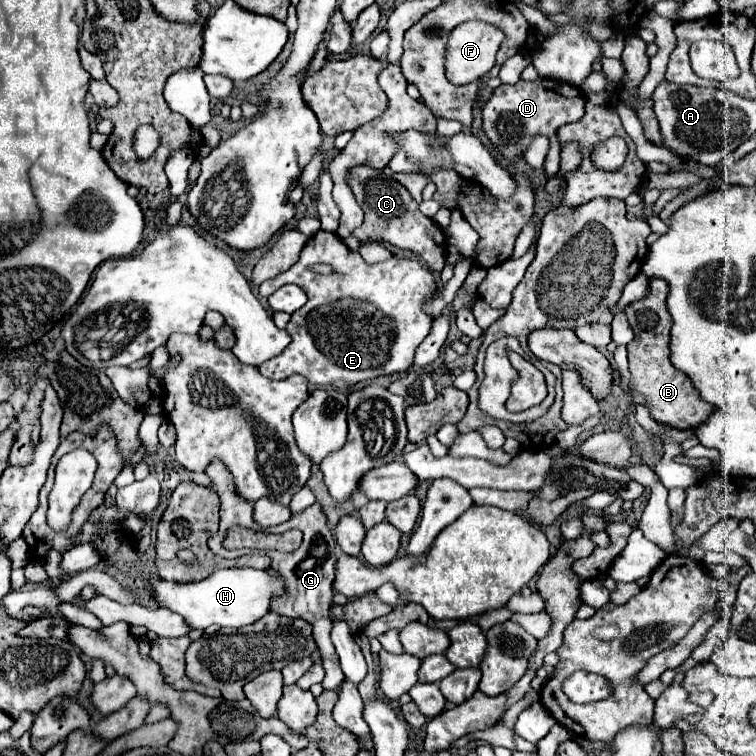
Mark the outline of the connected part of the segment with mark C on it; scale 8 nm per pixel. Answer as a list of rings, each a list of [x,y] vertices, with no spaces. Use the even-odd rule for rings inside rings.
[[[369,165],[355,167],[349,173],[349,185],[355,193],[357,203],[365,213],[363,225],[355,229],[353,235],[359,241],[379,241],[379,243],[391,243],[401,249],[409,249],[413,253],[419,253],[427,267],[431,271],[441,271],[445,265],[445,241],[447,237],[443,231],[419,211],[419,205],[413,201],[413,197],[389,175],[383,175],[383,171],[375,171]]]

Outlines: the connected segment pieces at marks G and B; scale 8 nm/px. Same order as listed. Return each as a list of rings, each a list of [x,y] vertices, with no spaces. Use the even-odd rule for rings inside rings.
[[[319,503],[307,507],[303,513],[291,515],[291,521],[281,523],[271,529],[261,531],[287,531],[287,529],[299,529],[303,533],[303,543],[293,553],[279,553],[279,551],[267,551],[265,555],[271,557],[269,571],[277,573],[285,585],[287,593],[283,597],[271,597],[271,611],[279,615],[287,615],[291,619],[305,619],[313,623],[313,637],[317,641],[321,661],[325,667],[325,679],[321,681],[323,689],[339,693],[339,687],[343,683],[343,671],[339,669],[339,657],[335,651],[335,645],[331,641],[331,621],[329,621],[329,609],[333,605],[333,575],[335,575],[335,539],[327,527],[327,519],[323,517],[323,511],[319,509]]]
[[[651,279],[649,295],[643,301],[637,301],[627,309],[629,325],[635,333],[629,351],[629,387],[647,399],[647,409],[651,417],[667,427],[673,429],[697,429],[707,417],[711,415],[711,407],[707,401],[701,399],[699,391],[693,387],[689,377],[675,369],[669,361],[669,331],[673,319],[667,311],[665,299],[669,293],[669,285],[663,279]]]

